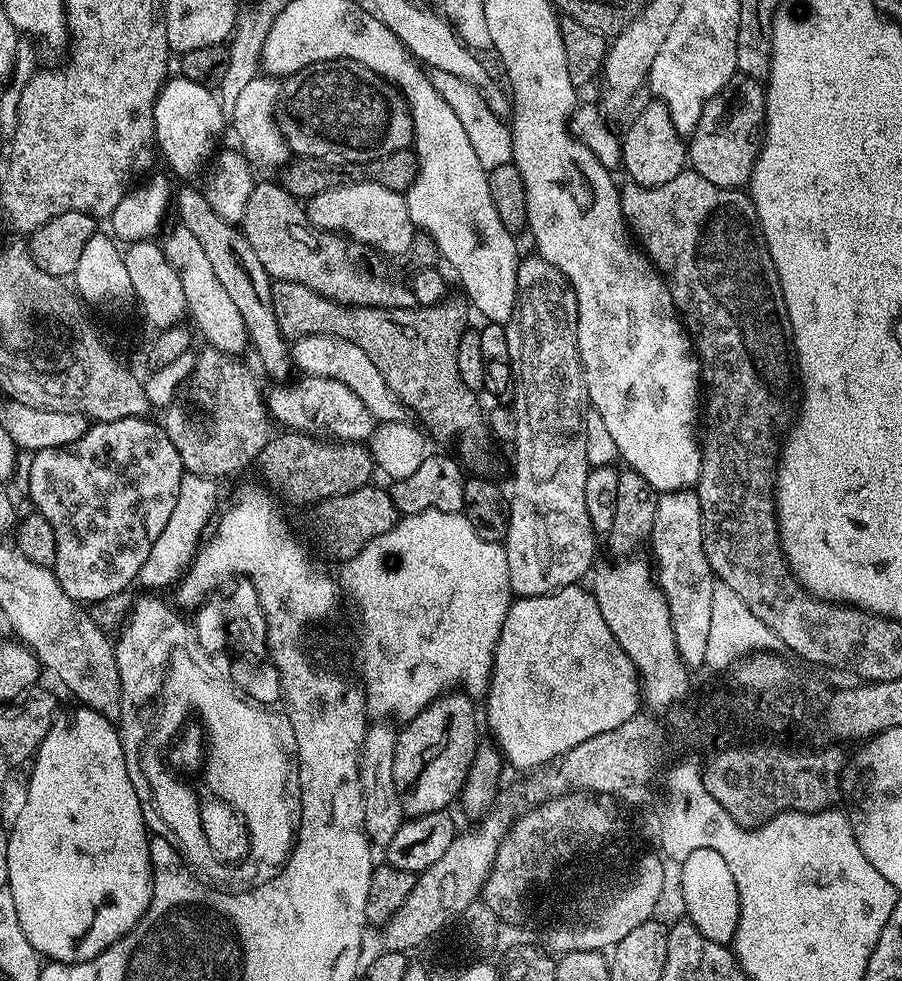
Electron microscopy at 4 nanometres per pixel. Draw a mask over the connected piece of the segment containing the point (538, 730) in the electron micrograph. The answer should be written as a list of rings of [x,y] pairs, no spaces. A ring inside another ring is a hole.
[[[584,586],[560,588],[545,596],[521,596],[513,599],[508,608],[506,620],[502,622],[502,634],[498,634],[498,646],[494,650],[492,663],[492,681],[488,683],[486,701],[488,700],[488,728],[492,731],[491,739],[495,747],[502,753],[503,759],[516,768],[536,770],[556,759],[563,752],[570,751],[578,742],[586,742],[586,738],[594,738],[594,734],[606,734],[606,730],[614,730],[614,726],[622,726],[632,716],[637,715],[642,708],[642,693],[640,690],[640,676],[636,667],[622,646],[610,634],[610,626],[606,626],[606,618],[602,618],[602,610],[598,610],[598,602],[591,591]]]

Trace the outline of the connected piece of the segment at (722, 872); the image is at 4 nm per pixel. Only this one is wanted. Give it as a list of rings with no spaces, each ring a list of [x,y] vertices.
[[[694,850],[683,857],[680,864],[680,896],[684,899],[684,908],[688,911],[687,923],[692,924],[710,942],[718,942],[725,946],[731,945],[736,938],[738,930],[738,918],[740,917],[740,899],[738,898],[738,886],[734,882],[734,874],[730,874],[730,866],[722,859],[718,850]]]

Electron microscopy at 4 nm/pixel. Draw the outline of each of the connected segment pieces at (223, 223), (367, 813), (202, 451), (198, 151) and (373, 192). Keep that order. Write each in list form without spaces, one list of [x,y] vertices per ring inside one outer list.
[[[199,187],[184,188],[181,192],[179,189],[174,196],[174,212],[175,210],[180,215],[179,223],[185,224],[190,234],[198,238],[202,250],[212,263],[218,282],[222,282],[222,287],[230,293],[234,306],[242,313],[244,329],[248,331],[248,339],[254,352],[256,348],[256,356],[260,359],[261,366],[273,376],[273,381],[287,381],[288,371],[293,371],[294,365],[289,341],[284,339],[278,326],[278,318],[274,318],[272,301],[274,281],[266,274],[262,262],[258,262],[258,257],[254,255],[250,242],[246,242],[243,231],[235,223],[220,218],[211,209]]]
[[[372,722],[364,735],[360,751],[360,785],[362,786],[362,802],[364,803],[364,830],[373,845],[386,846],[394,834],[398,834],[398,826],[405,822],[402,802],[398,798],[398,790],[394,786],[394,750],[396,749],[397,729],[388,722]]]
[[[205,347],[203,351],[195,353],[192,372],[178,394],[163,409],[162,427],[166,430],[170,442],[174,442],[174,450],[178,450],[178,458],[182,458],[185,473],[213,478],[232,476],[235,472],[242,471],[251,460],[253,463],[267,446],[270,439],[270,414],[262,397],[262,388],[260,392],[251,370],[243,364],[243,359],[228,356],[217,348]]]
[[[177,75],[169,79],[161,88],[154,106],[154,122],[156,123],[155,147],[164,155],[168,168],[176,176],[196,176],[213,159],[224,128],[226,132],[226,114],[220,108],[217,93],[198,82],[190,82],[185,76]]]
[[[347,184],[311,197],[306,204],[306,220],[312,228],[353,236],[388,256],[402,255],[411,246],[414,235],[407,199],[377,184]]]

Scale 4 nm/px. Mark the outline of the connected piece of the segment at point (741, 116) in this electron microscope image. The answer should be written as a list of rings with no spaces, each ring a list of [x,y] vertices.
[[[737,74],[706,102],[698,126],[686,144],[686,160],[691,171],[723,188],[743,189],[751,181],[756,155],[762,147],[765,95],[766,88],[761,81]]]

